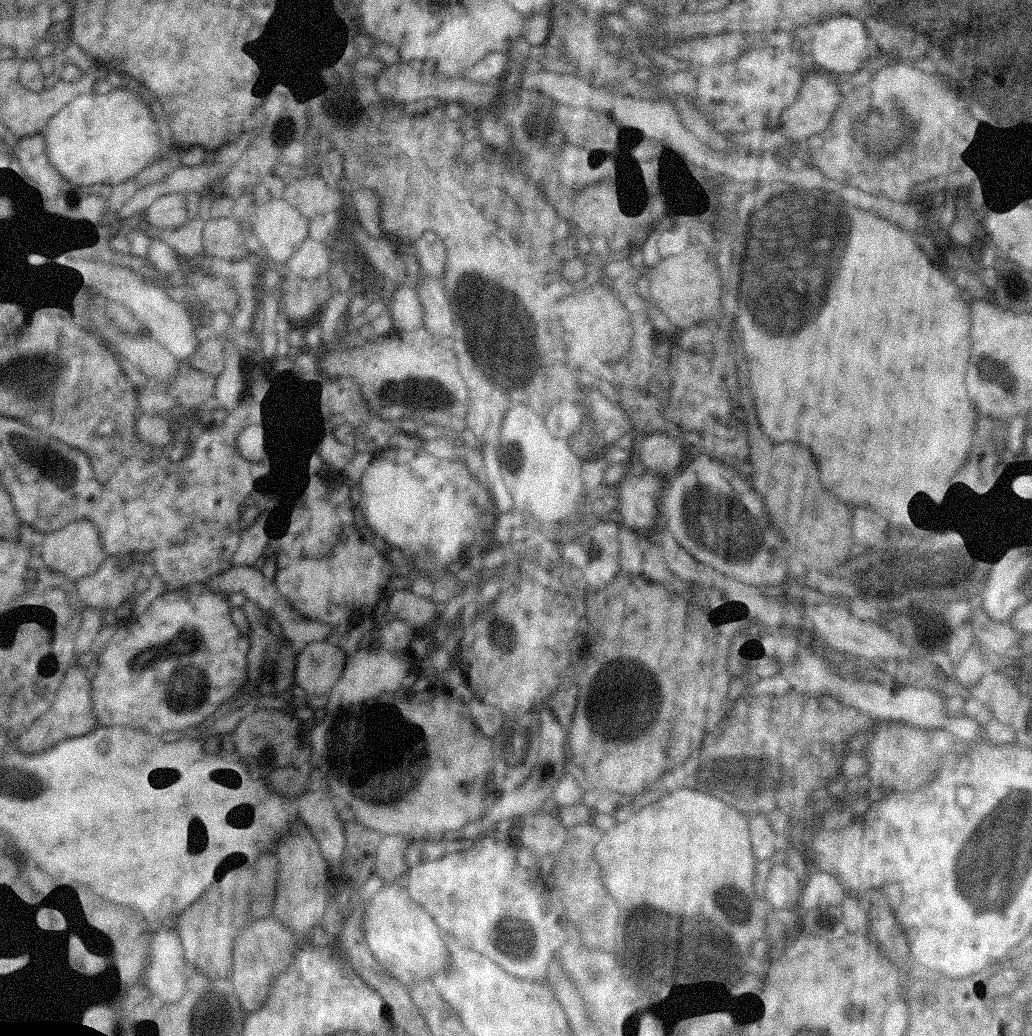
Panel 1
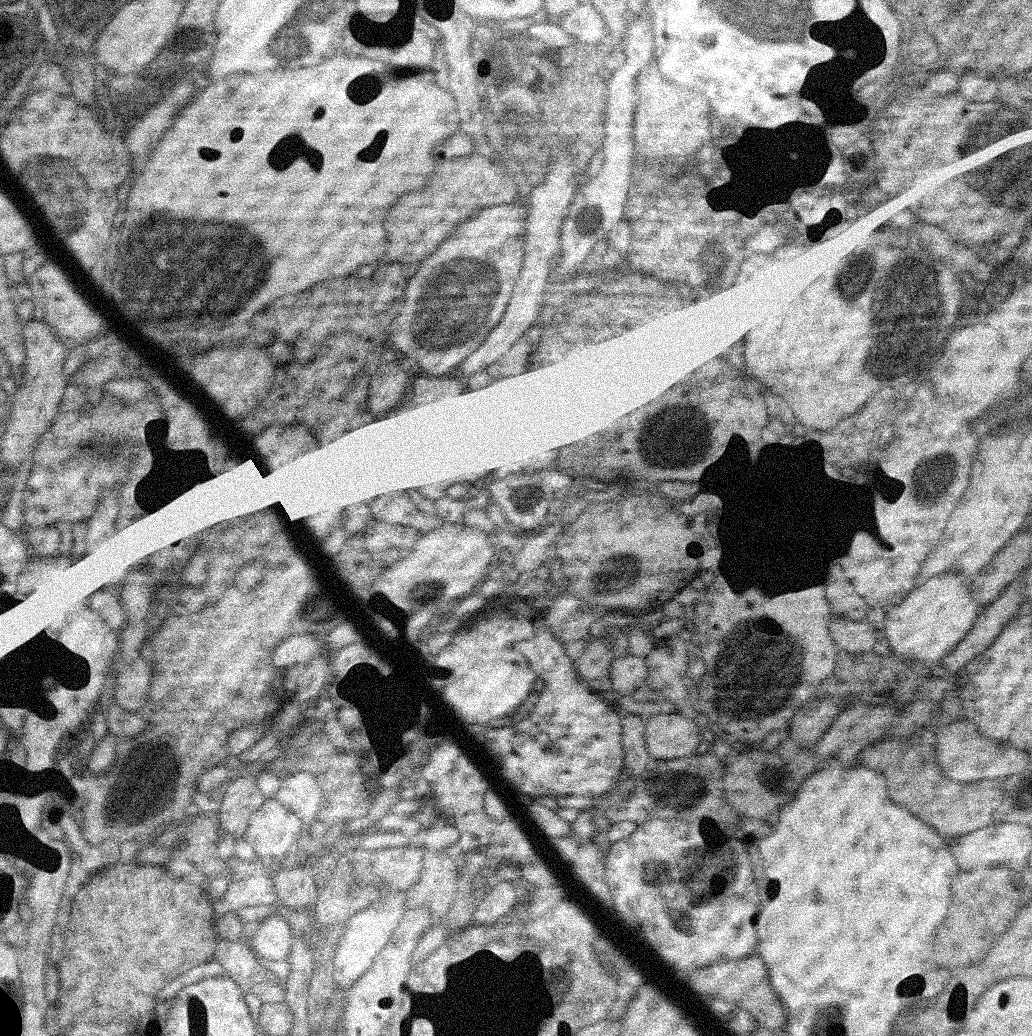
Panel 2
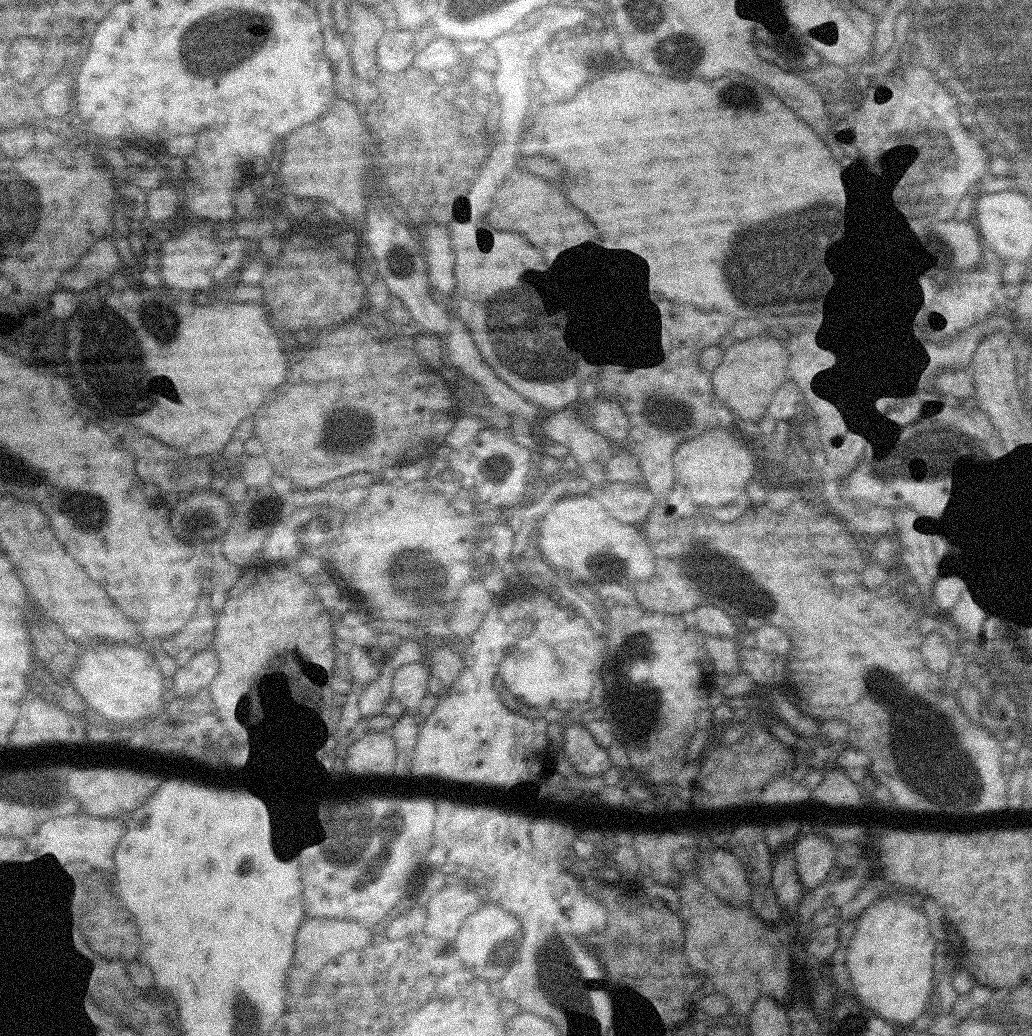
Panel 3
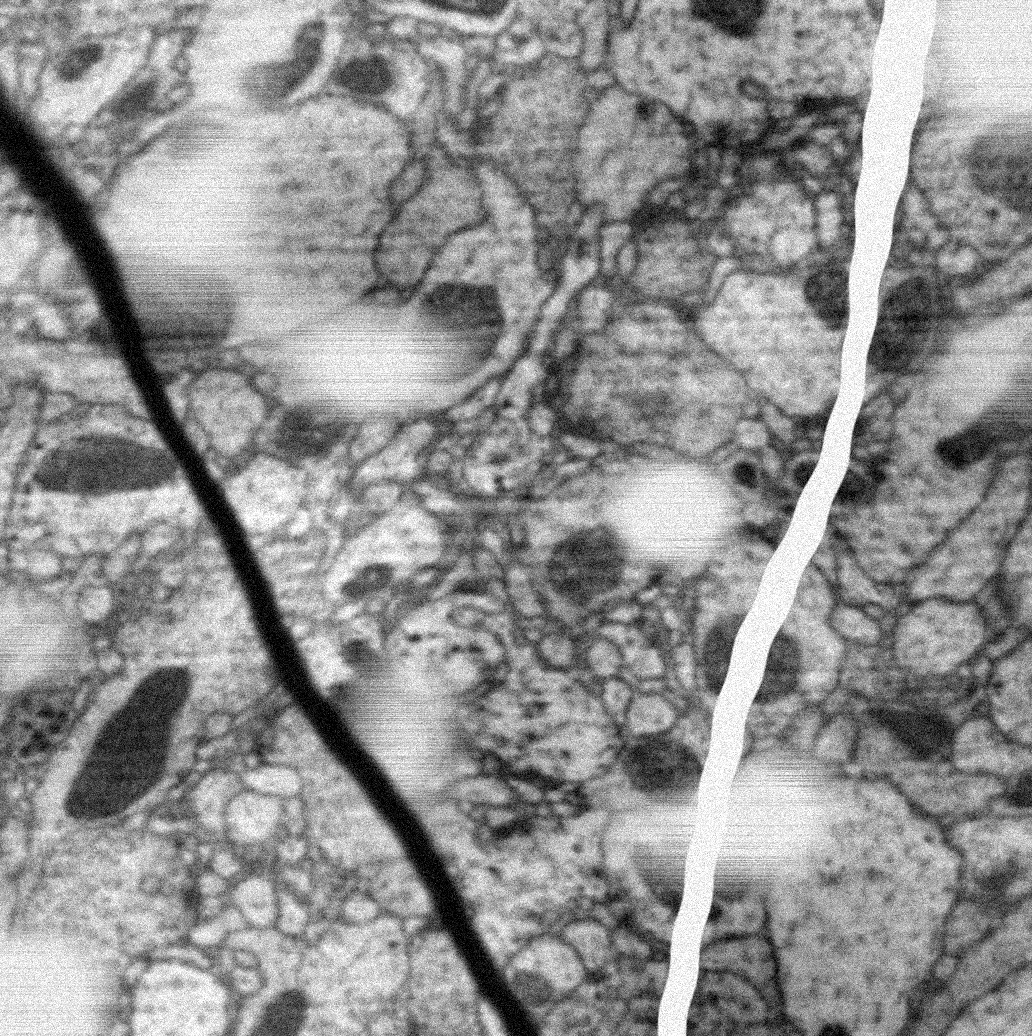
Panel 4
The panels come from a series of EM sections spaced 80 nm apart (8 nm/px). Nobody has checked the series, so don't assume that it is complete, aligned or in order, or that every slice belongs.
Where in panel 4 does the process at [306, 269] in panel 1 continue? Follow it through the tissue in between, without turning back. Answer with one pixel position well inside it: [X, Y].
[279, 781]

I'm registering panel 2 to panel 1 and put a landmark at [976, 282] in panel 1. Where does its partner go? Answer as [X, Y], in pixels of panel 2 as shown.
[201, 67]

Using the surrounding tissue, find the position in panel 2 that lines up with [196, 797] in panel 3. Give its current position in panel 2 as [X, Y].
[863, 829]

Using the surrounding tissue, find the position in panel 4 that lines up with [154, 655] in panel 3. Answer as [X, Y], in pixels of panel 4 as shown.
[907, 601]

